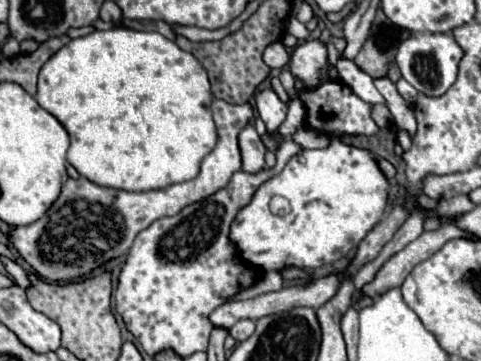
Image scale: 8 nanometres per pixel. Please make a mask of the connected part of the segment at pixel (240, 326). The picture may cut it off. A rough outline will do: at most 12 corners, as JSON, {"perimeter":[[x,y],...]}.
{"perimeter":[[239,320],[229,330],[237,342],[255,332],[253,320]]}

